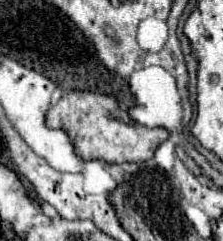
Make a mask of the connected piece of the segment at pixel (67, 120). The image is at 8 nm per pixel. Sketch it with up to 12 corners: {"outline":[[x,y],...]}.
{"outline":[[65,93],[47,125],[83,159],[143,163],[169,131],[139,125],[115,97]]}

